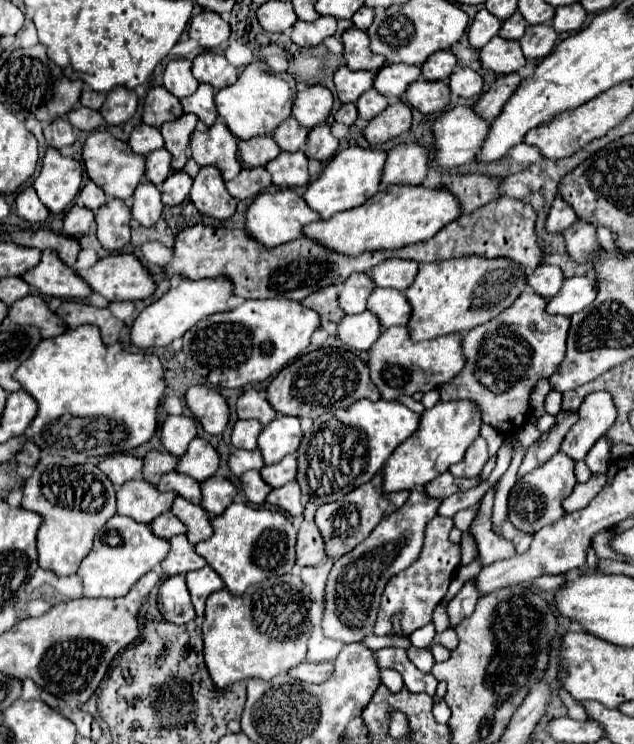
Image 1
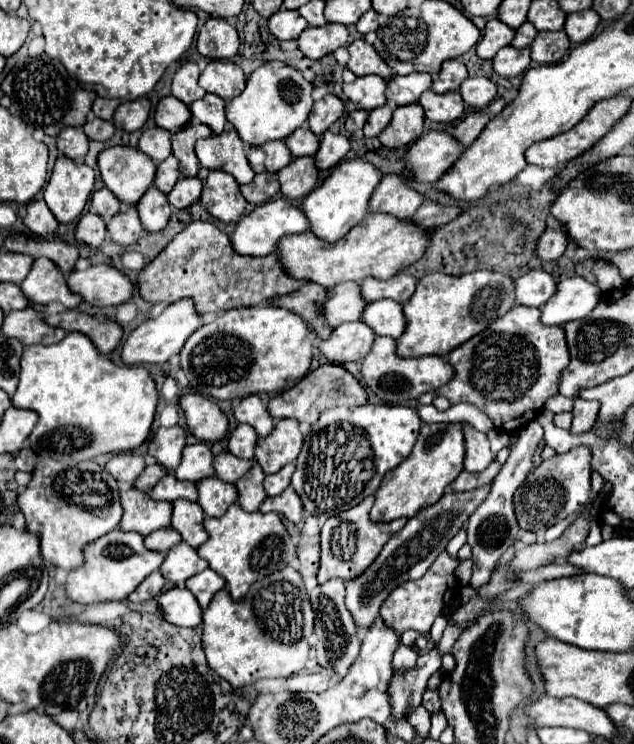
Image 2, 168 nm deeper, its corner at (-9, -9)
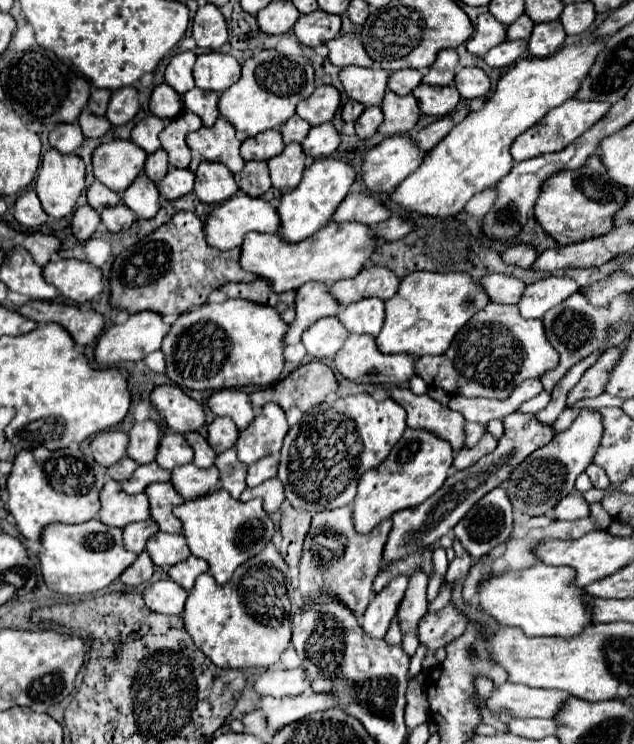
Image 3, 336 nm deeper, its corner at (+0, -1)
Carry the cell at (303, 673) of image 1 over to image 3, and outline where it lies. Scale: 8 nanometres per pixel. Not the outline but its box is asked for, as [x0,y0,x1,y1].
[254,669,310,697]

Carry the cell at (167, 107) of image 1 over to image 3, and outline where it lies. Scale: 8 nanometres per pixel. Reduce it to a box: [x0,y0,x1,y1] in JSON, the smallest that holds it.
[150,83,184,119]

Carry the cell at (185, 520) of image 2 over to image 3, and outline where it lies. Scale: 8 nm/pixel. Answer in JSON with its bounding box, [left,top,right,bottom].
[146,483,184,533]

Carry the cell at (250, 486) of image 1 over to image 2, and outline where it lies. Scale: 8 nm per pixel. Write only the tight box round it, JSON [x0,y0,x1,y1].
[237,463,267,511]

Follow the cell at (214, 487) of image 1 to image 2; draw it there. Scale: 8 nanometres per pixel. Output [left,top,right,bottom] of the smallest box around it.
[197,477,237,517]

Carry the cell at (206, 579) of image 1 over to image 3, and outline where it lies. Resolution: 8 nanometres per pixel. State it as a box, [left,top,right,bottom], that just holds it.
[168,557,208,591]

